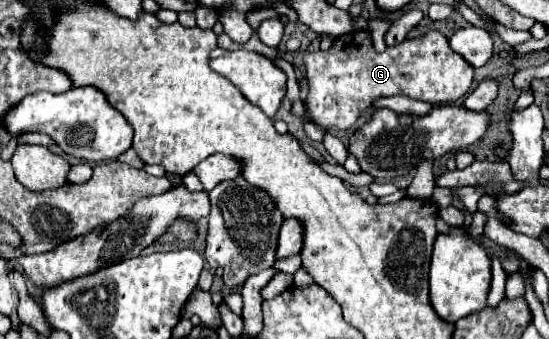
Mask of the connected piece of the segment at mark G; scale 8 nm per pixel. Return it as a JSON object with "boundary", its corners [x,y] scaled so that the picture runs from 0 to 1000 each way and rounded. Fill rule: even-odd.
{"boundary":[[[650,88],[610,112],[599,147],[556,153],[559,206],[559,330],[570,360],[596,383],[636,383],[654,342],[676,319],[676,301],[701,283],[741,283],[785,307],[821,307],[840,295],[862,242],[862,195],[821,147],[811,100],[785,88],[763,112],[734,118],[723,136],[705,136],[701,153],[683,153],[676,100]]]}

